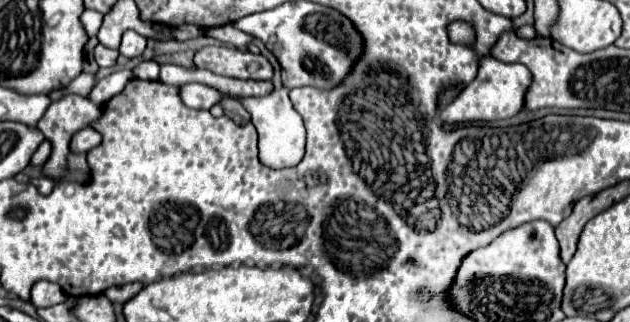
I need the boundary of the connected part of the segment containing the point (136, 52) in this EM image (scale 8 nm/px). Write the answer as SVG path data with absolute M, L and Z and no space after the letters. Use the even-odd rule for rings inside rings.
M129 30L129 32L125 32L125 36L123 36L123 40L121 40L119 52L121 52L123 56L127 56L127 58L135 58L135 56L141 56L141 54L143 54L145 44L147 44L145 36L139 36L137 32Z

